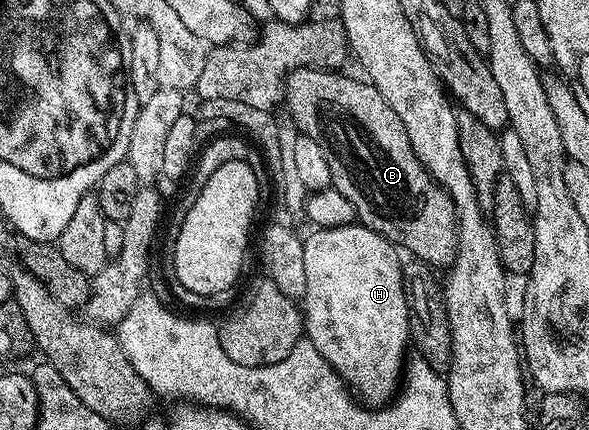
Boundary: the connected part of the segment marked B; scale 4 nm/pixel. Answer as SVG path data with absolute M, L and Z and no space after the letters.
M313 66L298 68L285 81L283 105L288 106L288 114L297 126L297 131L322 144L326 156L332 162L332 186L342 192L350 204L354 204L357 219L363 225L381 234L401 251L409 250L412 253L409 255L415 261L425 262L433 268L452 265L458 248L454 204L418 160L398 112L386 104L371 82L359 82L335 70L316 70Z

